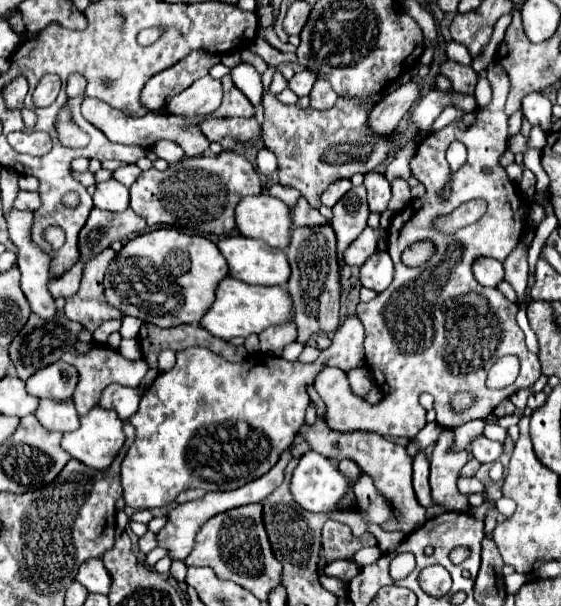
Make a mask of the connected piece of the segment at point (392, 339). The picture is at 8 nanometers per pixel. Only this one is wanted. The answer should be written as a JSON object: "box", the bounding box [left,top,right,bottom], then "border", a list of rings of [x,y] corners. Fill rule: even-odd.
{"box":[314,62,540,438],"border":[[[498,62],[490,64],[486,70],[492,86],[492,104],[488,108],[478,108],[476,114],[466,114],[462,120],[456,120],[438,132],[432,132],[418,144],[418,150],[410,160],[410,172],[426,186],[426,194],[412,202],[416,204],[416,214],[410,216],[404,210],[396,214],[390,224],[388,254],[396,268],[394,280],[390,288],[380,292],[372,302],[358,304],[358,318],[366,332],[366,364],[370,364],[376,384],[384,390],[384,398],[372,405],[356,396],[351,391],[346,373],[339,368],[327,367],[316,377],[314,388],[326,404],[328,426],[336,432],[364,430],[380,436],[414,438],[426,424],[426,412],[418,402],[422,392],[434,396],[436,422],[442,428],[456,428],[476,418],[484,420],[500,402],[520,388],[530,388],[540,378],[538,356],[526,348],[524,332],[516,324],[518,304],[506,300],[506,296],[494,288],[480,286],[472,276],[472,264],[480,256],[490,256],[501,262],[506,260],[516,246],[528,216],[528,206],[522,204],[518,190],[514,194],[512,182],[504,168],[498,166],[500,156],[508,148],[508,116],[504,104],[510,92],[510,78]],[[454,140],[466,146],[468,160],[460,170],[450,172],[446,150]],[[486,168],[490,168],[490,174],[484,172]],[[446,184],[450,184],[452,194],[450,200],[442,202],[438,194]],[[470,198],[484,198],[488,202],[488,210],[478,222],[464,226],[454,234],[444,234],[434,226],[436,218],[450,214]],[[424,238],[434,240],[438,256],[422,268],[406,268],[400,262],[400,254],[408,244]],[[506,354],[520,358],[520,374],[516,382],[504,390],[486,388],[488,370]],[[460,390],[472,392],[476,404],[464,414],[454,414],[450,410],[450,398]]]}

